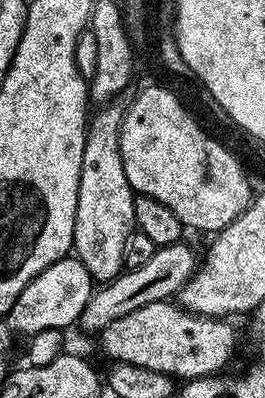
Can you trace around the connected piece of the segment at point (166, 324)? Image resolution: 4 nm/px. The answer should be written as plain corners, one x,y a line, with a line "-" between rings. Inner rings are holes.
175,301
155,302
154,304
146,304
146,308
138,308
138,312
130,312
130,316
122,316
122,320
114,320
114,324
110,324
110,328
106,328
98,335
100,346
109,354
112,362
125,362
126,364
134,364
138,368
150,368
159,374
168,374
173,380
191,380
193,378
209,378
211,374
218,374
229,369
228,361
236,354
236,330
232,327
231,321
222,318
208,318
205,314
192,314
185,310
183,306

